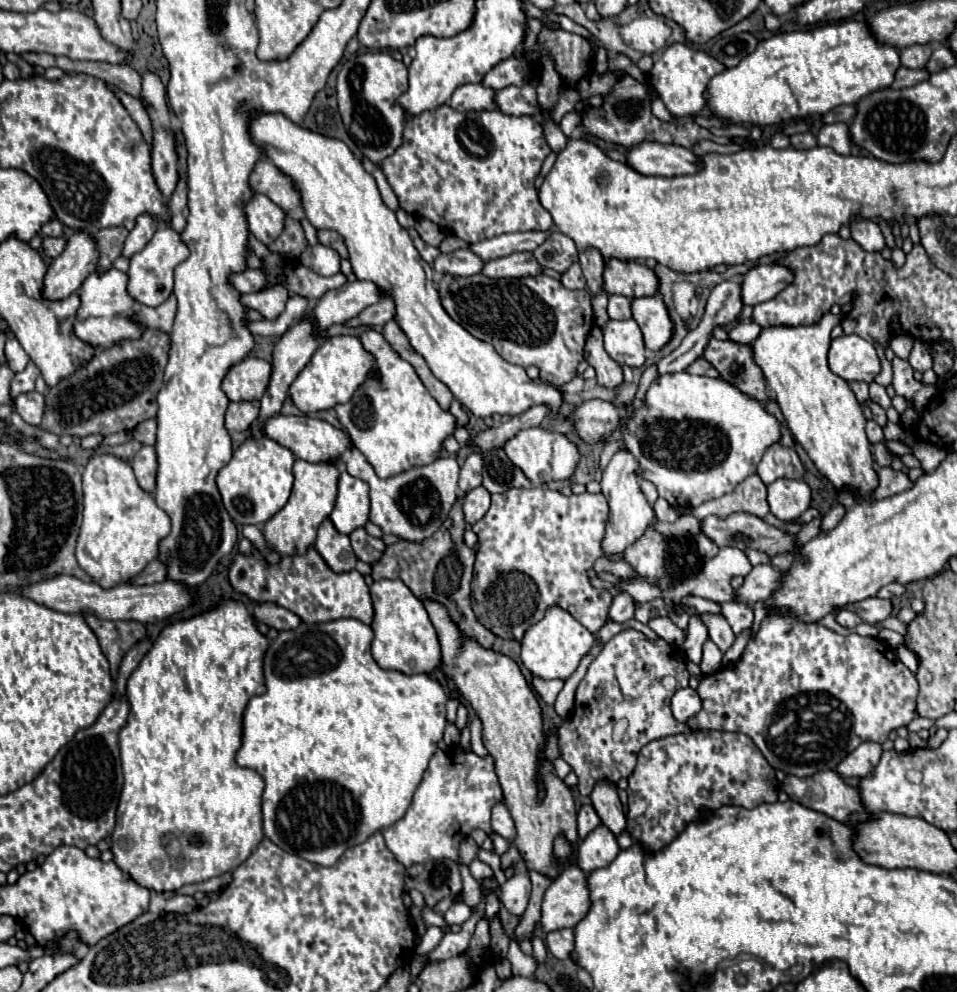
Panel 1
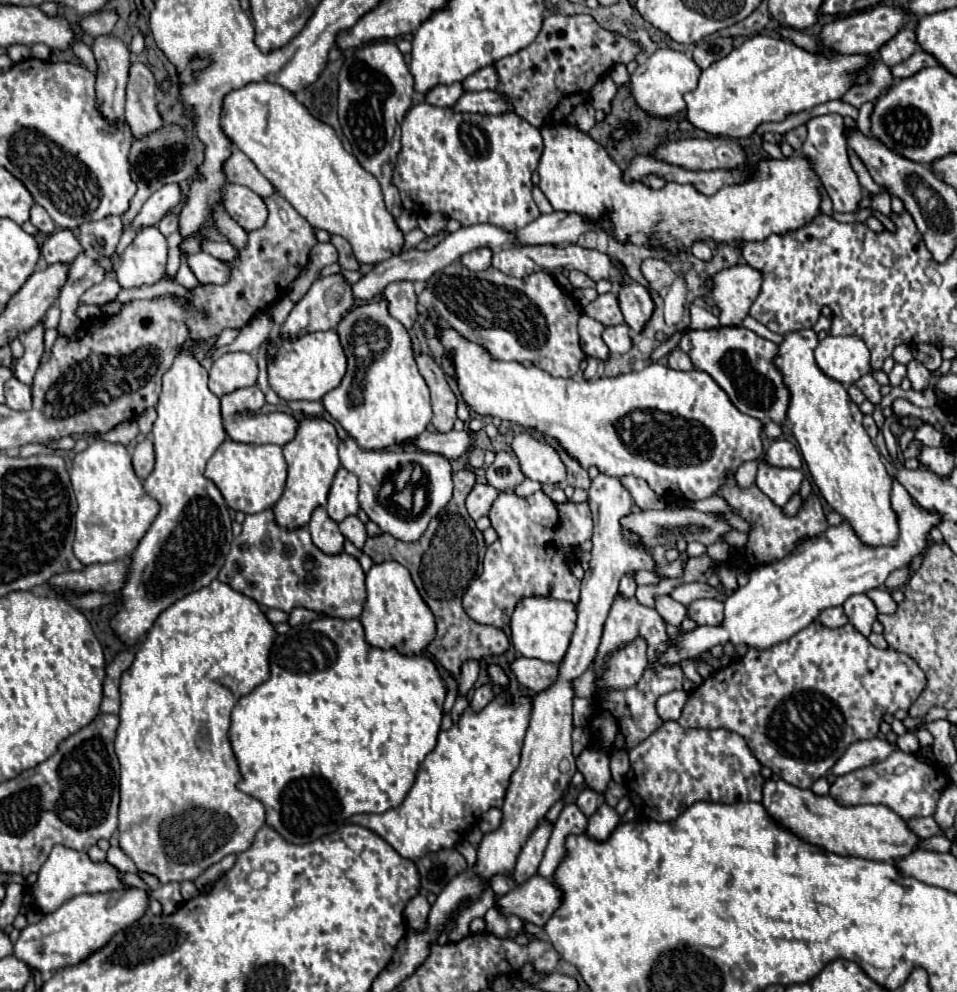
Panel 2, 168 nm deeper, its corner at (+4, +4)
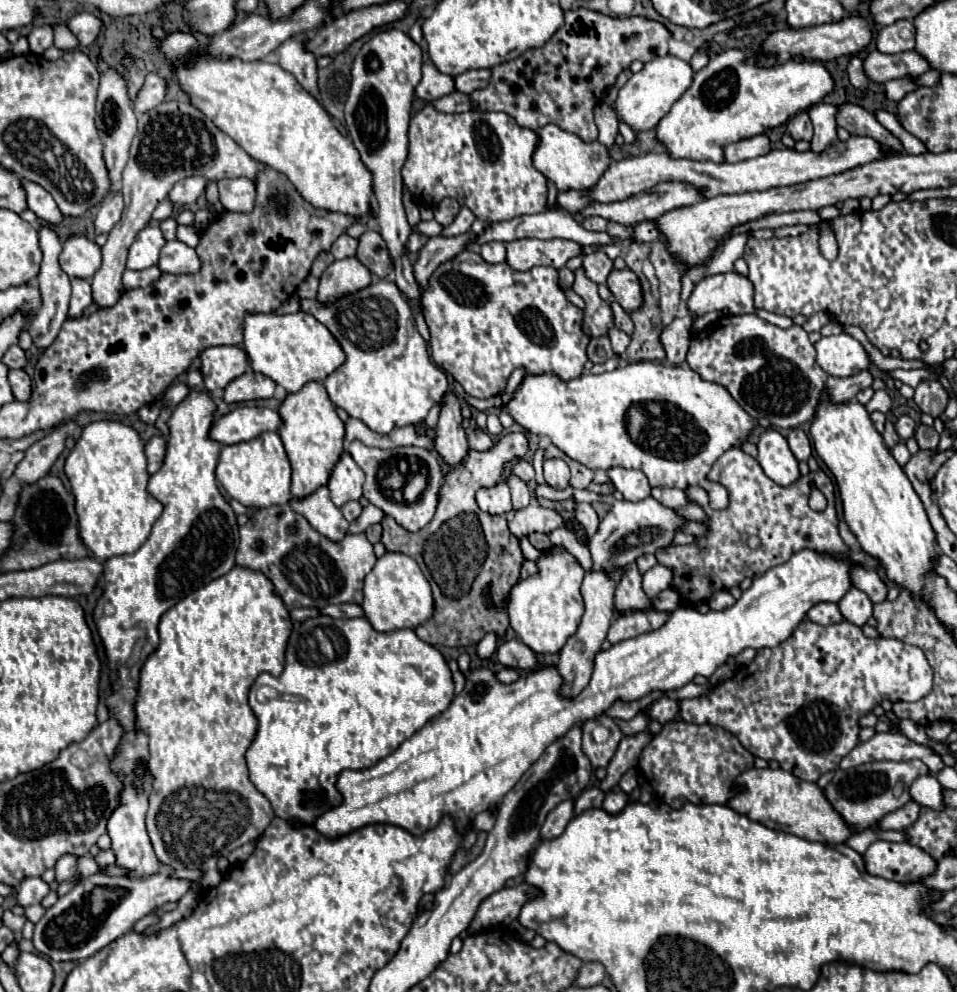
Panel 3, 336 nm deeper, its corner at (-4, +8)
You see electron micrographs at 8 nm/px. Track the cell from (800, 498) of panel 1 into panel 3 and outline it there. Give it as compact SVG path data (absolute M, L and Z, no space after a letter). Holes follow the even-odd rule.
M765 430L757 442L757 448L757 462L773 482L779 486L789 486L799 478L799 464L789 452L787 440L777 430Z

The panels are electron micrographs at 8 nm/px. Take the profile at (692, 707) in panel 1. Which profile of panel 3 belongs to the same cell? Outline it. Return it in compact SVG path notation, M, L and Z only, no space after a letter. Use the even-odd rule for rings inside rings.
M659 698L651 708L649 708L649 716L659 720L661 724L671 722L673 718L677 718L679 714L679 702L671 700L671 698Z

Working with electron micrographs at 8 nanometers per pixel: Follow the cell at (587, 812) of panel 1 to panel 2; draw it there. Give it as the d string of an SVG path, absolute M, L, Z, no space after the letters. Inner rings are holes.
M585 788L585 790L579 794L579 798L577 798L577 806L583 810L585 816L591 816L603 802L605 802L603 794L601 794L601 792L595 792L595 790L591 790L591 788Z

